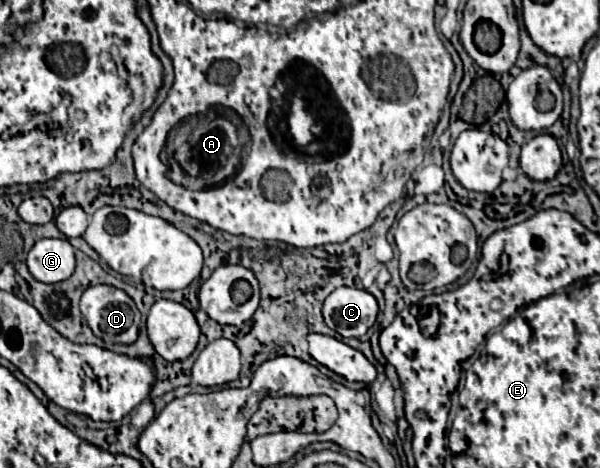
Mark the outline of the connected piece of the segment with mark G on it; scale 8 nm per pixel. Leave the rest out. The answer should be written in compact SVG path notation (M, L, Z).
M65 238L39 240L27 256L27 268L43 284L63 282L75 272L75 250Z

